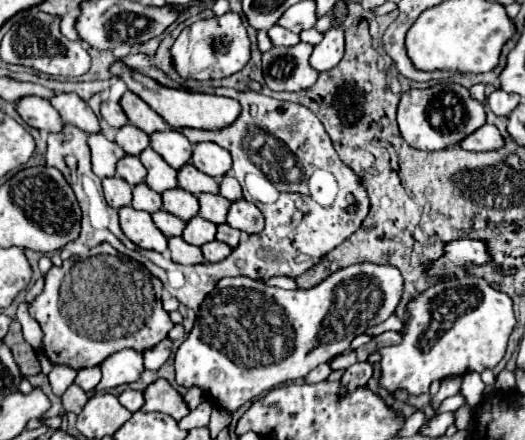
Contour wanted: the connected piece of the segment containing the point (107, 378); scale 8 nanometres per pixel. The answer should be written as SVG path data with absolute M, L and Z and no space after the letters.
M121 350L113 356L109 356L109 360L105 360L105 364L101 364L103 378L95 389L87 393L88 399L92 398L98 391L135 382L143 370L145 368L143 368L143 354L141 352Z

